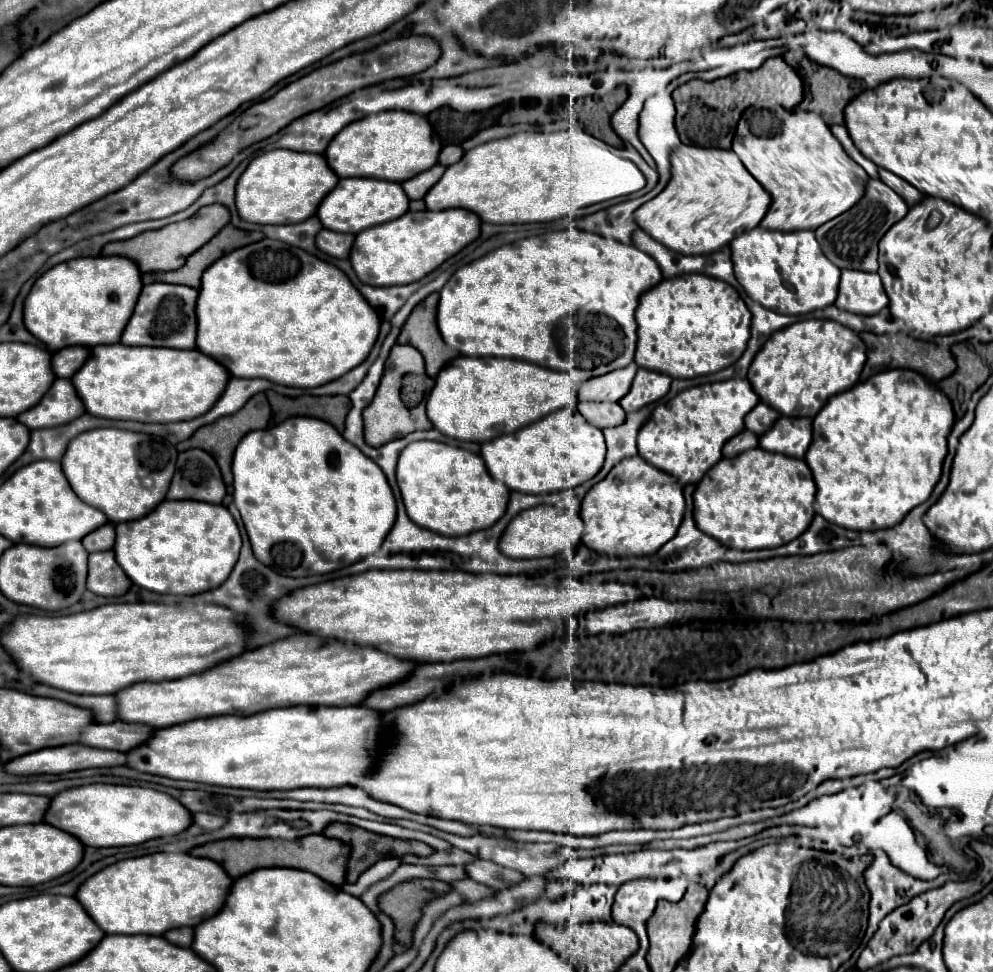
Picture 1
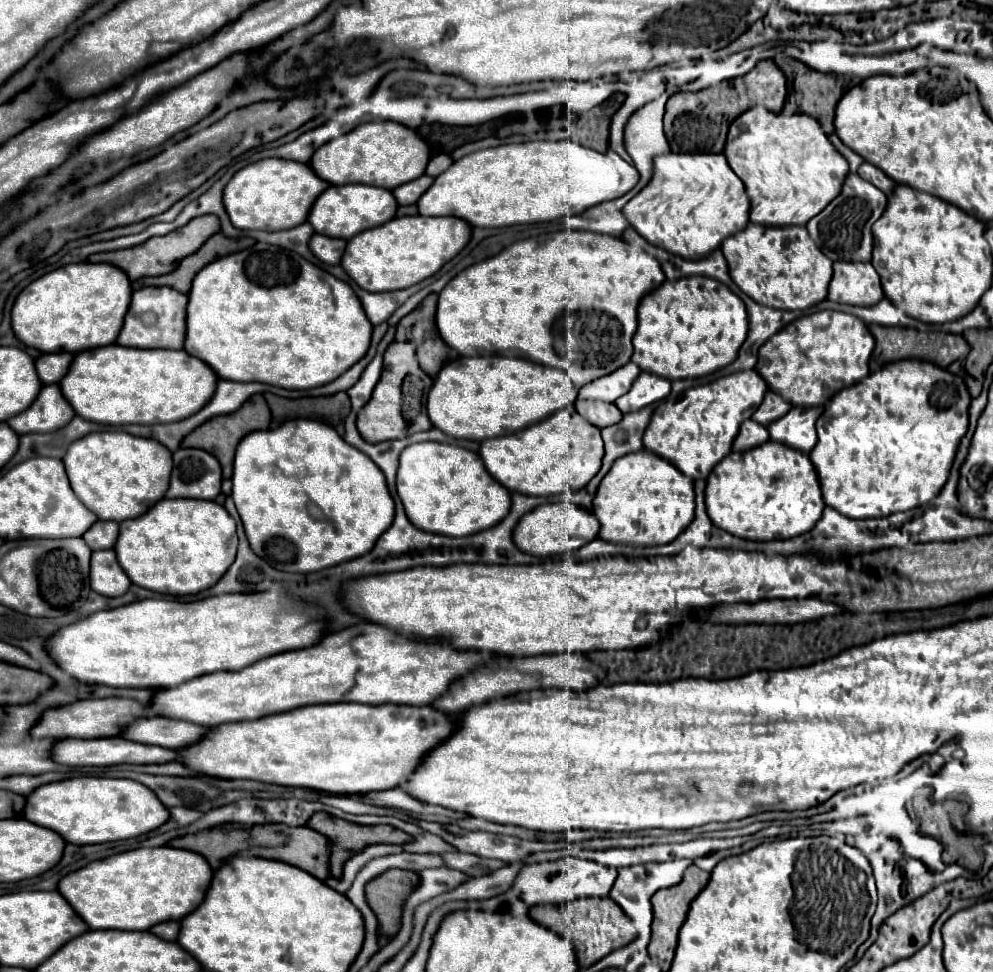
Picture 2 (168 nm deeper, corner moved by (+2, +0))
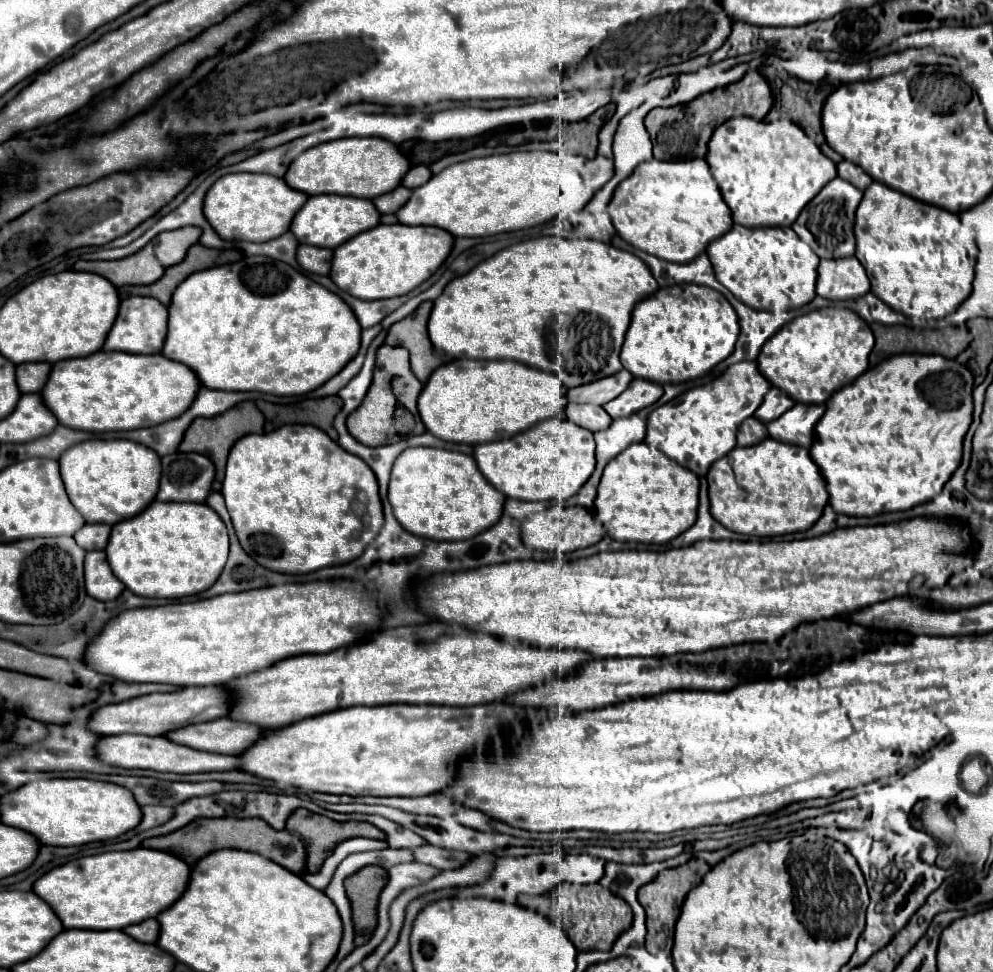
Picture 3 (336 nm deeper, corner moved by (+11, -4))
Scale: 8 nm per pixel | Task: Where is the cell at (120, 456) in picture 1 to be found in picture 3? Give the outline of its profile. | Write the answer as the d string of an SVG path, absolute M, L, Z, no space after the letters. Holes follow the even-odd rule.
M87 440L65 450L65 454L61 454L59 458L59 464L61 464L61 478L65 482L69 500L81 512L81 516L87 523L115 525L125 518L133 518L155 500L159 490L161 458L157 456L157 452L131 440Z

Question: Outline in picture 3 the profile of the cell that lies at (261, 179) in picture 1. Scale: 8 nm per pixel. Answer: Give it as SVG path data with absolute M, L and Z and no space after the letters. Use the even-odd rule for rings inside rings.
M229 174L221 176L207 190L203 214L223 240L267 242L289 230L293 216L305 200L307 194L289 188L283 178L273 178L271 174Z

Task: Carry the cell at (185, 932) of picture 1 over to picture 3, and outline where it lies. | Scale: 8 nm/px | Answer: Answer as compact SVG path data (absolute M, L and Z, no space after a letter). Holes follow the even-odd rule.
M149 918L145 922L139 922L139 924L133 924L125 930L129 936L137 938L139 942L145 942L145 944L155 944L157 942L157 936L159 936L159 924L155 918Z

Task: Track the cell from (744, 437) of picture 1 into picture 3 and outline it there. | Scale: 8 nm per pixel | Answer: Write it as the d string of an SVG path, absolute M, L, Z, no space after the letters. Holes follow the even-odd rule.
M755 416L747 418L737 432L737 446L753 446L759 440L763 440L767 436L767 428L761 420L757 420Z

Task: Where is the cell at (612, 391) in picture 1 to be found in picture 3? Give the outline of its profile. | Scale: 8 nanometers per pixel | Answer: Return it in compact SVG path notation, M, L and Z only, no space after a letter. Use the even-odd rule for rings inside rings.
M621 370L609 378L601 378L597 382L589 382L583 386L575 386L569 390L569 402L587 402L587 404L605 404L617 398L633 380L627 370Z

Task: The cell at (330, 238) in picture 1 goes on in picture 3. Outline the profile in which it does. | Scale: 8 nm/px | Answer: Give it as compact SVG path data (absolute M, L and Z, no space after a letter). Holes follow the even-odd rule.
M299 246L297 250L297 262L305 272L311 274L321 274L327 276L329 274L329 262L331 262L333 250L325 250L325 248L313 248L313 246Z

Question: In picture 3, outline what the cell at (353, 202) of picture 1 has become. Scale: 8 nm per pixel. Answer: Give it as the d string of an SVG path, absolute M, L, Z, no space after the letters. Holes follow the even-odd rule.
M321 194L309 196L305 206L297 212L291 222L291 232L299 244L309 244L317 248L337 248L359 232L371 230L379 224L379 212L375 210L371 200L355 198L355 196L337 196L337 194Z

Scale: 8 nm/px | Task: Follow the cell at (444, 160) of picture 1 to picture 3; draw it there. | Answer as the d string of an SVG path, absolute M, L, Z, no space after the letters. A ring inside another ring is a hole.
M415 166L409 170L409 174L405 174L401 184L405 188L417 188L417 186L425 184L429 178L431 178L431 170L427 166Z

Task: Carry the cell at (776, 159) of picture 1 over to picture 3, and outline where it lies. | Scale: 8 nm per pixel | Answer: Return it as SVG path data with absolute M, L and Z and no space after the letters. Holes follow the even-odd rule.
M749 116L729 118L715 128L705 160L733 220L747 228L791 226L803 206L837 176L835 164L787 118L773 122Z

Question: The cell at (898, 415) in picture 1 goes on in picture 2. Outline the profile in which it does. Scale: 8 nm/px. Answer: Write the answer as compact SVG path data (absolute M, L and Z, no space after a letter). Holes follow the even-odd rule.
M914 360L890 362L890 366L882 366L858 384L834 394L816 422L818 442L810 452L826 506L838 510L846 518L868 520L906 512L932 500L944 486L958 442L968 430L968 406L970 394L962 378L948 370L938 370L932 362Z

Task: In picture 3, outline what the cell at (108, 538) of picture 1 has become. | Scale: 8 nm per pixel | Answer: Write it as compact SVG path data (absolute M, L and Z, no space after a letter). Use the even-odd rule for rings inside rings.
M85 524L81 530L77 530L77 534L73 534L73 538L87 552L105 550L109 540L109 530L111 530L109 524Z

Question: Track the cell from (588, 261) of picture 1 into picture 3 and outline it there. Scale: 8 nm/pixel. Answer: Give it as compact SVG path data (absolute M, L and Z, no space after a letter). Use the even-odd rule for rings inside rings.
M575 225L575 238L543 236L543 238L513 244L513 246L497 252L495 256L479 262L471 272L451 280L445 286L443 294L435 300L435 306L433 306L433 312L431 312L431 318L429 318L429 338L431 338L431 342L437 350L443 350L443 352L453 354L453 356L469 356L469 358L479 358L479 360L517 360L517 362L523 362L527 366L535 366L539 370L551 370L561 378L561 382L567 388L573 388L573 386L581 386L581 384L587 384L587 382L607 378L607 376L617 374L621 370L619 352L621 352L625 332L627 332L629 322L631 322L631 310L637 302L651 296L657 288L659 288L657 280L653 278L651 270L645 266L645 262L641 258L637 258L631 252L625 252L625 250L619 250L619 248L611 246L611 242L599 242L599 240L593 240L593 238L577 238L577 225ZM557 328L573 332L573 340L575 340L573 346L559 348L557 340L553 342L553 336L549 332L557 332Z

